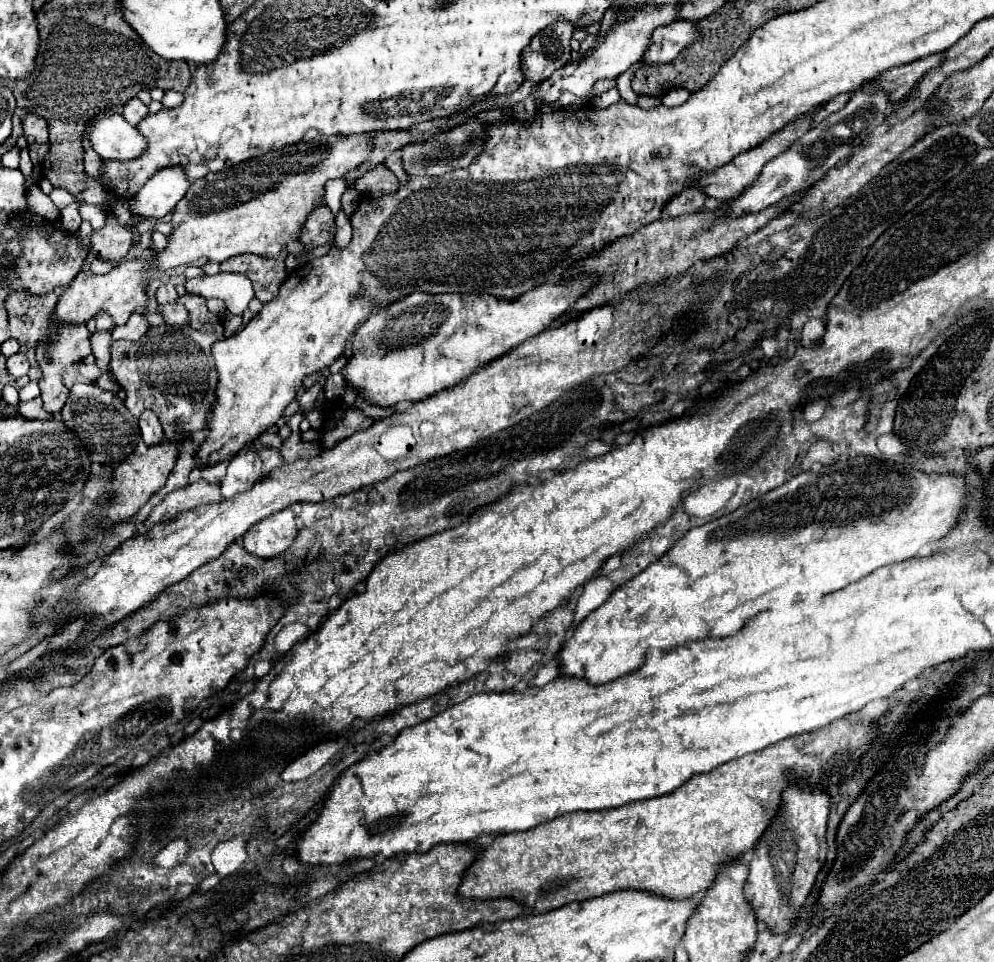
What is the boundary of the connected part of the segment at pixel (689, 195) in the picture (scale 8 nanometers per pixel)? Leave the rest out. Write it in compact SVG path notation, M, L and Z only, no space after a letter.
M688 188L688 190L682 190L678 196L674 196L674 200L670 200L666 206L664 206L664 214L670 216L670 218L676 218L676 216L684 216L684 214L690 214L690 212L702 212L704 208L710 210L710 198L706 198L702 192L698 192L696 188Z

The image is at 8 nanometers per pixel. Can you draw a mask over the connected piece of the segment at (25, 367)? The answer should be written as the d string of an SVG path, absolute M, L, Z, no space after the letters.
M18 352L18 354L10 356L10 358L8 358L8 362L6 362L6 370L8 370L8 374L10 374L12 378L26 376L26 374L28 374L28 370L30 370L30 364L28 364L26 354Z

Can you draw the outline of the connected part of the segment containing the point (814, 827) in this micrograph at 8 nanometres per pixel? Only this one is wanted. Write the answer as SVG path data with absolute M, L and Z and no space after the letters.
M786 788L778 816L754 848L744 898L756 914L756 920L762 922L772 934L788 934L796 926L796 914L806 904L816 884L816 876L826 864L828 802L828 794L816 788Z

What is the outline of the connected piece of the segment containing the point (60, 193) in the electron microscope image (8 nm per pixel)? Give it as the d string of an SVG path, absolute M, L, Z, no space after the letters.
M54 188L48 196L50 196L50 200L52 200L58 208L64 208L64 206L68 206L68 204L72 204L72 202L74 202L72 194L68 194L66 190L56 190L56 188Z

